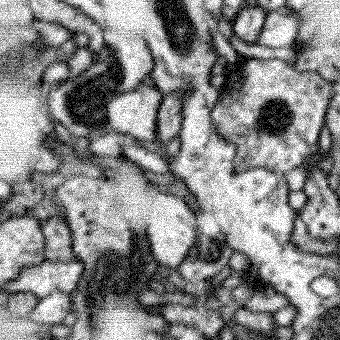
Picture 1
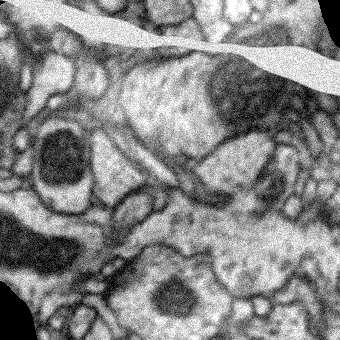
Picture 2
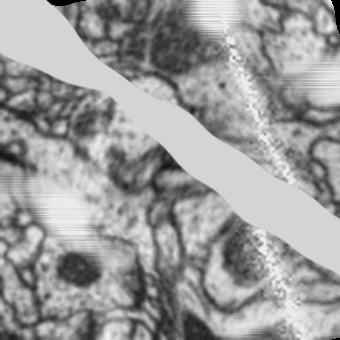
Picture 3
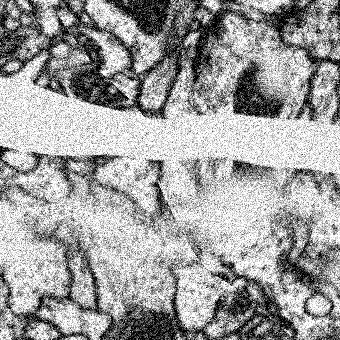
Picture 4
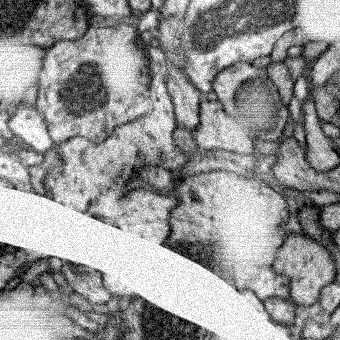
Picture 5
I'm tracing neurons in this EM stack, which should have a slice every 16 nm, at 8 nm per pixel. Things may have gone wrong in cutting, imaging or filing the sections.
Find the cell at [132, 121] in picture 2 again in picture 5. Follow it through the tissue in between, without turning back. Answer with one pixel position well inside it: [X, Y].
[165, 333]

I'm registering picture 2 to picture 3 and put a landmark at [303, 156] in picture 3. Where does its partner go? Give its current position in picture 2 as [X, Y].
[71, 97]

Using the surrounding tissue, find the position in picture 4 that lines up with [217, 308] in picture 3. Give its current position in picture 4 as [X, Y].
[123, 43]

